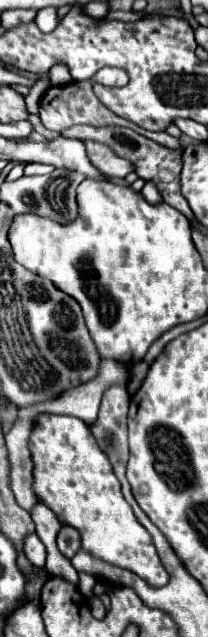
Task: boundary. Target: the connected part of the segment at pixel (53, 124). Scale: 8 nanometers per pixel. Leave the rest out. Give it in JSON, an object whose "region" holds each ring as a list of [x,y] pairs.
{"region":[[[93,80],[71,82],[67,86],[51,86],[41,96],[41,102],[39,102],[39,118],[41,118],[43,126],[49,128],[49,130],[55,130],[55,132],[61,132],[61,130],[65,130],[69,126],[75,126],[75,124],[89,124],[89,126],[121,126],[123,124],[127,128],[133,128],[135,132],[139,130],[139,126],[135,126],[129,120],[121,120],[107,106],[103,106],[97,100],[97,96],[93,94],[91,86],[93,86]]]}

